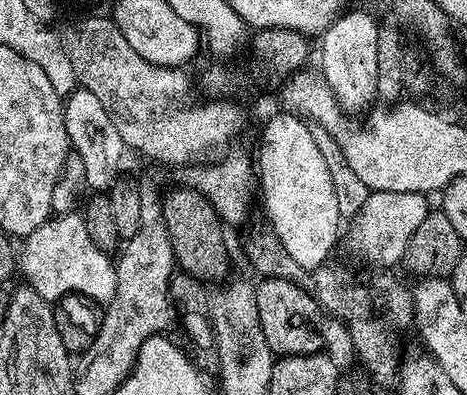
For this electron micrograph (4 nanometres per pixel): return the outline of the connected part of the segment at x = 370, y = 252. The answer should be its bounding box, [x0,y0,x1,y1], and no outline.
[348,191,431,267]

